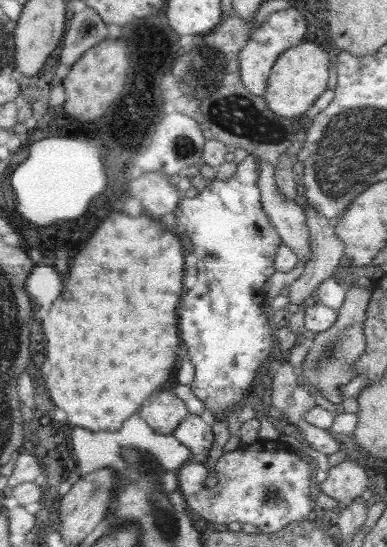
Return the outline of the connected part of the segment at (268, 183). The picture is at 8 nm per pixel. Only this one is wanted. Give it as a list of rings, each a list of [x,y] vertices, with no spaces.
[[[259,158],[256,184],[260,189],[260,200],[264,213],[275,227],[283,244],[289,247],[300,261],[310,258],[310,232],[307,218],[295,201],[286,198],[275,181],[275,166]]]

